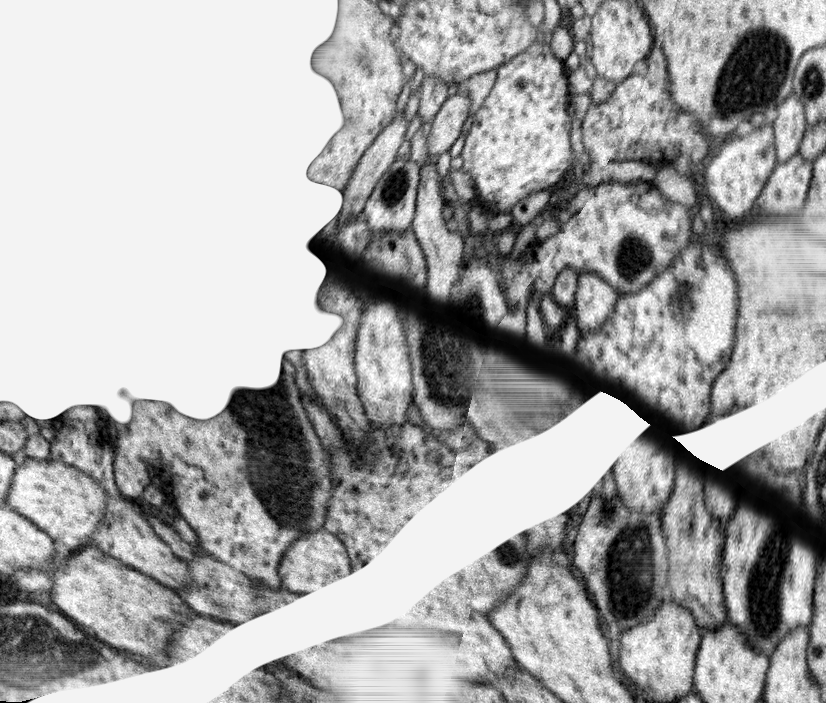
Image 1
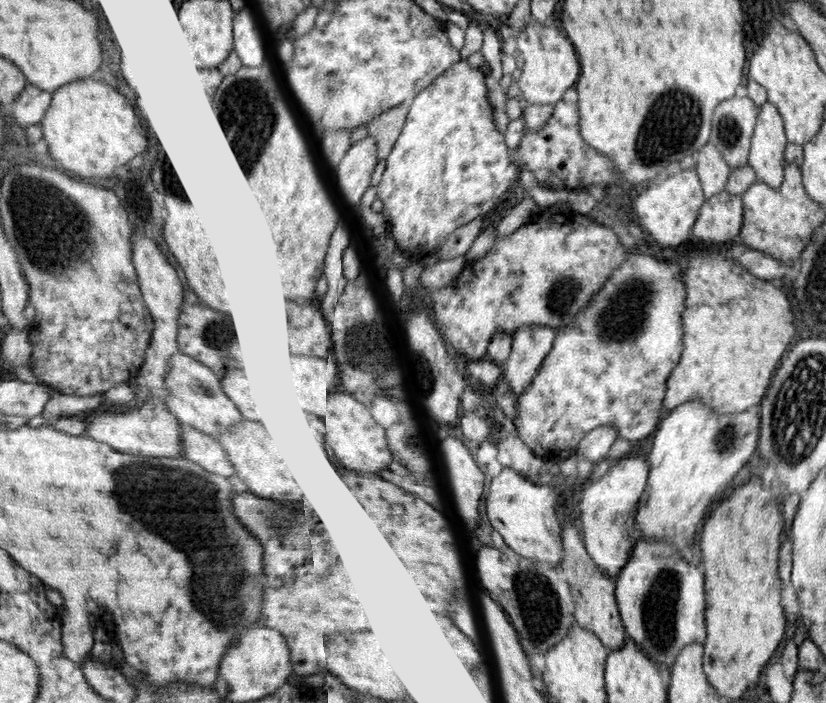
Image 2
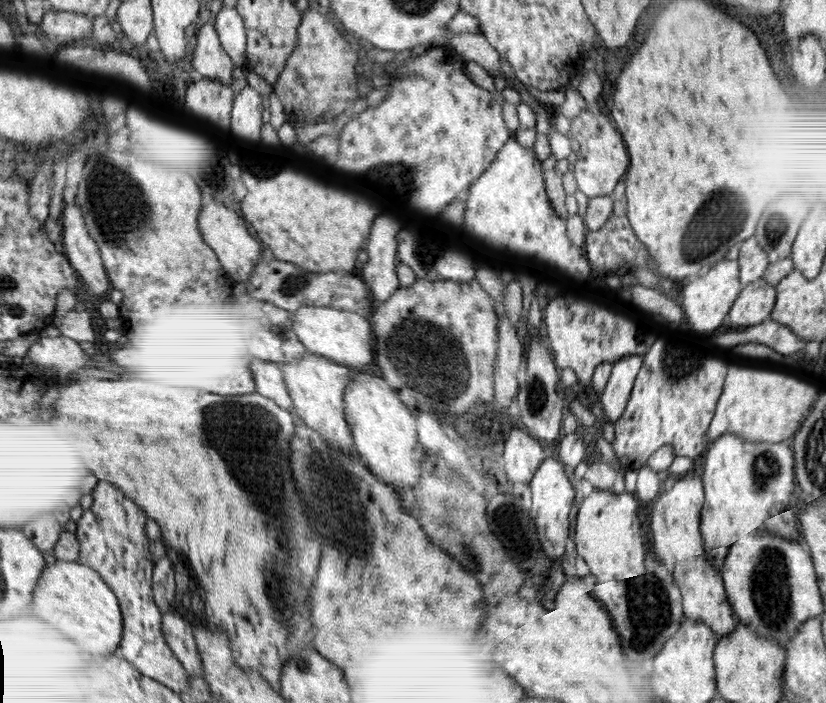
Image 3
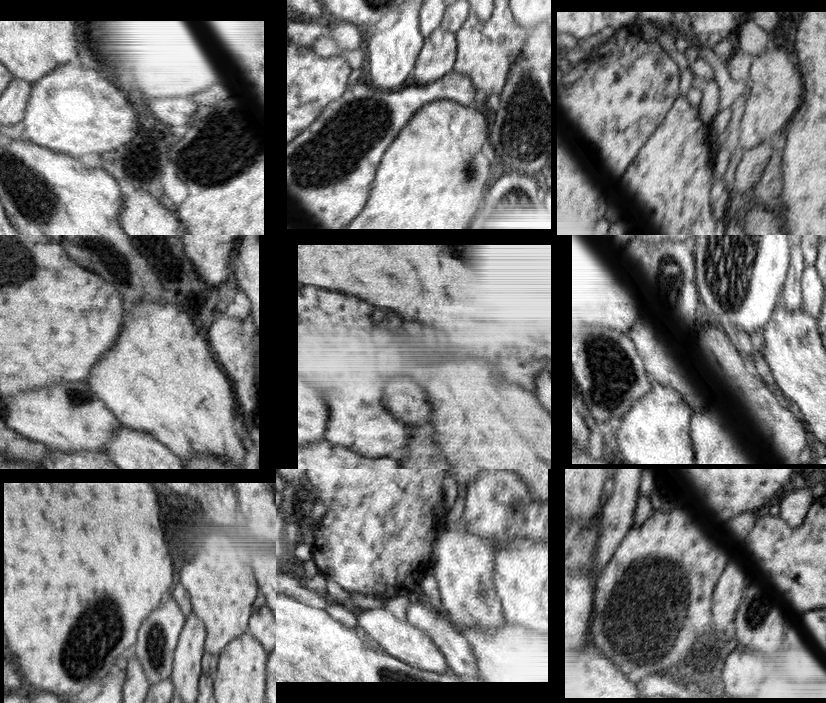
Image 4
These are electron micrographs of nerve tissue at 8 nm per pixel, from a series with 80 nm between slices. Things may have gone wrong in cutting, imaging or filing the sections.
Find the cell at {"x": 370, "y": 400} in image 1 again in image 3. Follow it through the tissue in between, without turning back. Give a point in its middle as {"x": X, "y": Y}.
{"x": 383, "y": 425}

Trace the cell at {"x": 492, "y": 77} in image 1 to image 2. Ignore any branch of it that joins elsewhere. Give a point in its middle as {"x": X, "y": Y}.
{"x": 388, "y": 126}

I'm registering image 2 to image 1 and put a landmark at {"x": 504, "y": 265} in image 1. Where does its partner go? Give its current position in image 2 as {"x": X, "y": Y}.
{"x": 447, "y": 303}

